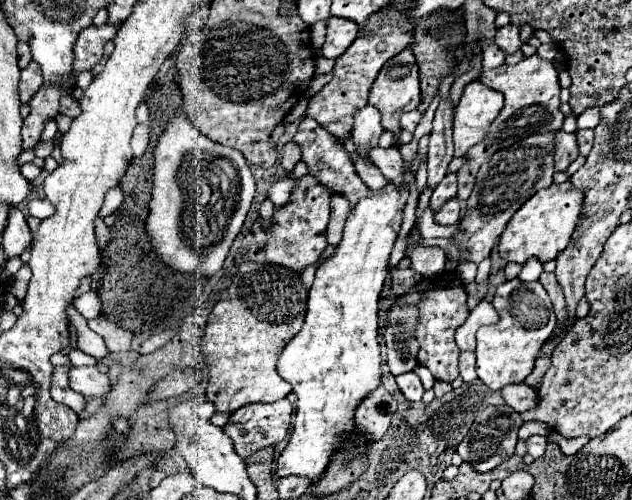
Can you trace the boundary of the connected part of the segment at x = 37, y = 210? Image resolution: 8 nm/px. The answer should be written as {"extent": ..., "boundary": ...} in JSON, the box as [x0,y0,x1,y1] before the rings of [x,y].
{"extent":[28,197,54,219],"boundary":[[[36,197],[36,199],[30,199],[28,201],[28,215],[32,215],[32,217],[38,219],[44,219],[44,217],[48,217],[52,213],[54,213],[54,207],[46,199]]]}

